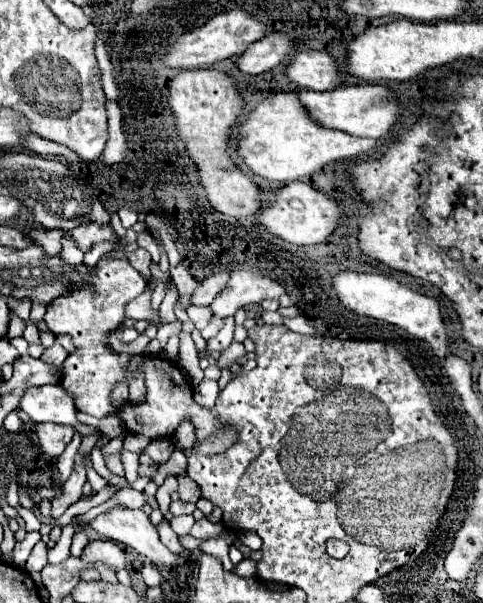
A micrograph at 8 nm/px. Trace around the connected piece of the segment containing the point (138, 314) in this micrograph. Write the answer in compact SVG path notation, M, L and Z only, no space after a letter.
M146 287L146 291L142 295L138 295L136 299L132 299L132 303L128 303L128 317L134 321L144 319L144 321L152 321L156 325L162 325L160 313L156 309L152 309L152 305L150 305L150 289L152 287Z

